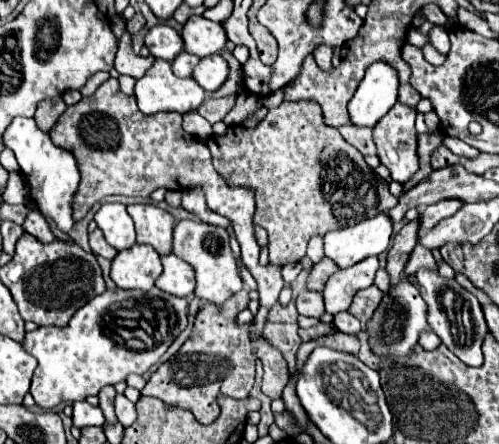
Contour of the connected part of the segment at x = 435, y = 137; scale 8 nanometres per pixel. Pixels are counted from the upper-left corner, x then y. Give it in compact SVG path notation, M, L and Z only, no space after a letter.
M430 132L430 134L420 134L420 136L418 136L420 170L418 170L418 174L416 174L408 184L404 184L404 190L412 188L414 184L418 184L422 178L426 178L426 176L432 172L430 156L432 156L432 152L434 152L438 146L442 146L442 140L444 140L444 134L442 134L442 132Z

